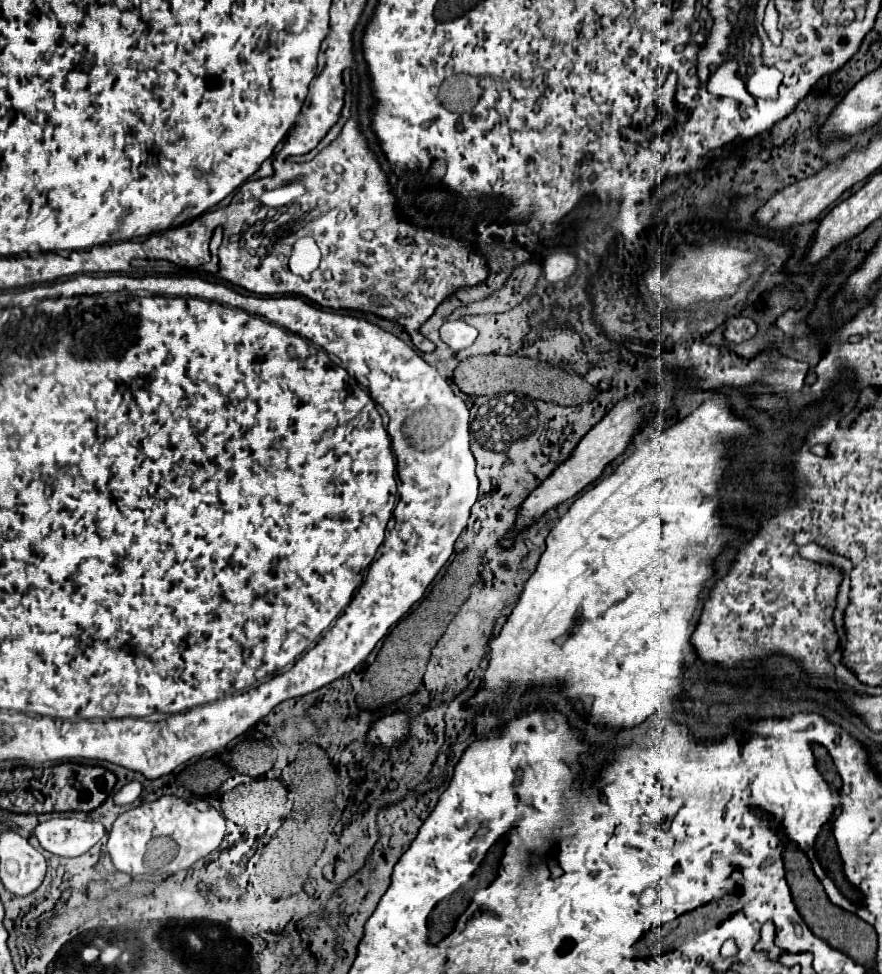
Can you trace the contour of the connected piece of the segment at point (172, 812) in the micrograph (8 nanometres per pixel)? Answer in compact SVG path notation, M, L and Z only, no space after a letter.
M160 797L122 813L112 825L106 847L120 873L174 875L176 871L190 869L196 861L218 849L224 833L226 821L214 807L200 811L194 803L180 797Z

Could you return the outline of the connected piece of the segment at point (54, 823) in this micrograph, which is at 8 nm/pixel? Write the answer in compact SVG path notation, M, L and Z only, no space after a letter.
M56 817L36 827L40 845L60 857L78 857L88 853L102 837L106 829L102 823Z

